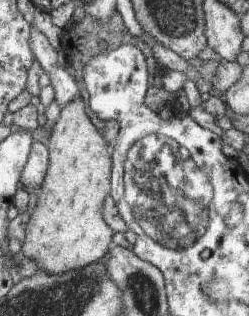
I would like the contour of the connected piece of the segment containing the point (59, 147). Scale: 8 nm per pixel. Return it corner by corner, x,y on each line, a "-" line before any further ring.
75,96
60,110
49,140
49,172
26,228
21,256
31,258
49,274
85,268
107,257
113,230
105,219
111,158
107,138
87,116
85,99

